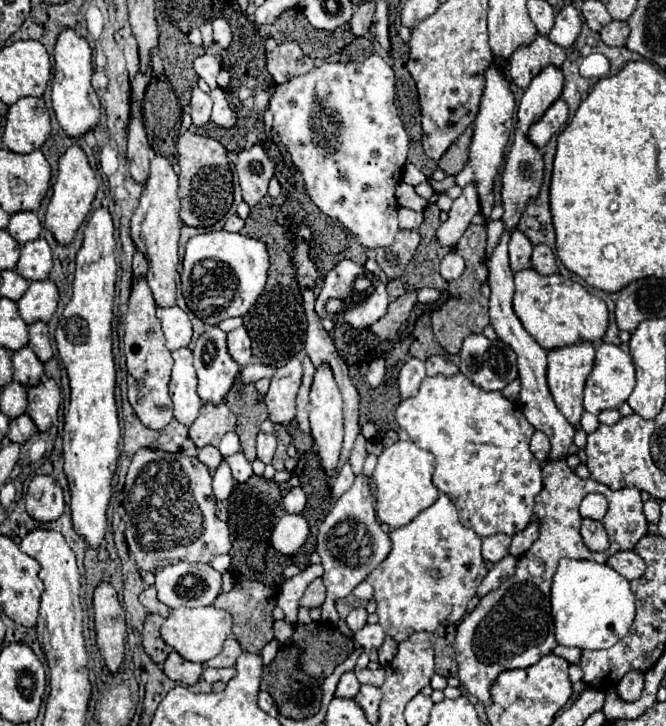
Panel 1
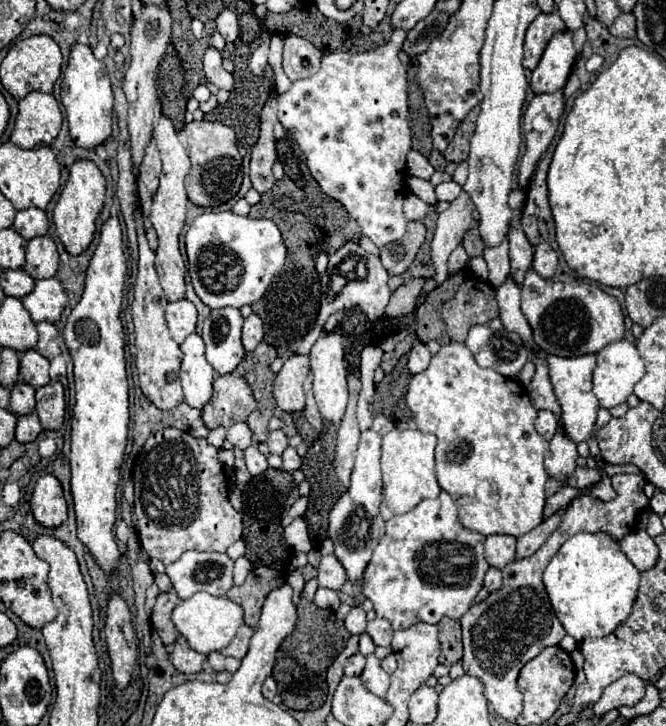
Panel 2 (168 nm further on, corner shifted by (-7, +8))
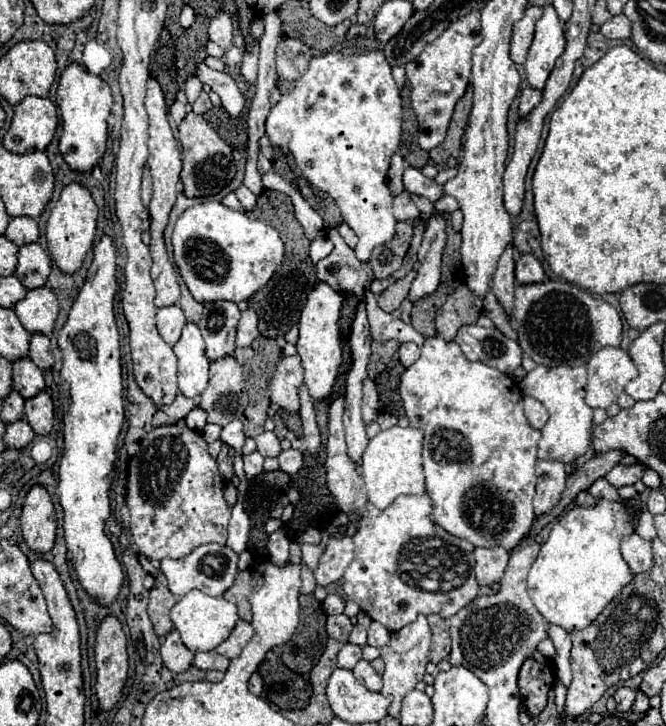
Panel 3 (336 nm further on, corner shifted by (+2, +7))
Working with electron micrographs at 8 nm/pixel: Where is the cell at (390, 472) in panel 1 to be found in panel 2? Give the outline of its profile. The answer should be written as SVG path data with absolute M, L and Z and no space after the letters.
M393 428L383 436L381 472L383 472L383 498L393 514L405 514L413 510L421 500L435 498L441 494L435 476L435 446L437 438L433 434L423 434L419 430L397 430Z

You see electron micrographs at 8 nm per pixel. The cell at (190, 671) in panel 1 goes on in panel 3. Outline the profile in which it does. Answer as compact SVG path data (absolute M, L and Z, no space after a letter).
M172 629L166 635L166 641L162 643L160 653L162 653L162 659L164 659L166 667L170 671L174 671L174 673L186 671L192 665L192 661L194 661L194 653L182 643L180 633L176 629Z

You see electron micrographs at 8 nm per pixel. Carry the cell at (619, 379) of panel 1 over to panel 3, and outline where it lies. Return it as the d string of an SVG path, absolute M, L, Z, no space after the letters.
M602 347L588 361L586 403L592 409L608 409L636 375L638 369L626 351L620 347Z

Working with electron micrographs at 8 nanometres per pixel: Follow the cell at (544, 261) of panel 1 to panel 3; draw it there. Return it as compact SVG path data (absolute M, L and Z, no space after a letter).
M530 253L520 255L520 259L516 261L516 281L520 285L530 285L530 283L540 283L542 279L544 279L544 269L540 261Z

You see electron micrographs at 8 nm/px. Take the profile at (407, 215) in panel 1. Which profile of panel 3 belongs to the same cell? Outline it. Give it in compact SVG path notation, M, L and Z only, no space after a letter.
M408 191L394 197L394 217L396 217L396 221L414 221L414 219L418 219L418 215L420 215L418 207L414 205Z

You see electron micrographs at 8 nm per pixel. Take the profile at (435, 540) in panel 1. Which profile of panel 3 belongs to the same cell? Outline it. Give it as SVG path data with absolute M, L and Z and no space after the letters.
M402 495L390 507L376 517L362 517L358 531L354 533L354 561L348 565L342 581L342 589L348 599L356 601L360 609L374 621L386 625L392 633L412 623L418 613L438 613L448 619L462 607L470 605L478 595L478 583L474 577L474 545L452 537L432 519L432 505L428 495Z

